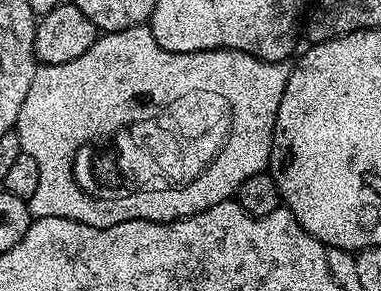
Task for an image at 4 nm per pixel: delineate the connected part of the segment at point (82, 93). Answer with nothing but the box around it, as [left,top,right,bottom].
[16,24,291,228]

